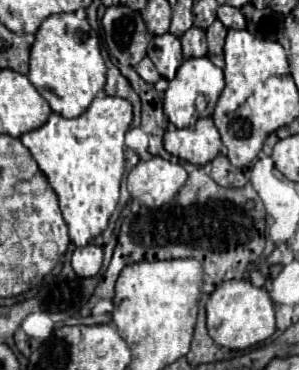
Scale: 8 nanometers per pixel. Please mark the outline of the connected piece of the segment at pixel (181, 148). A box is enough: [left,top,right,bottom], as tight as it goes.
[163,118,221,166]

